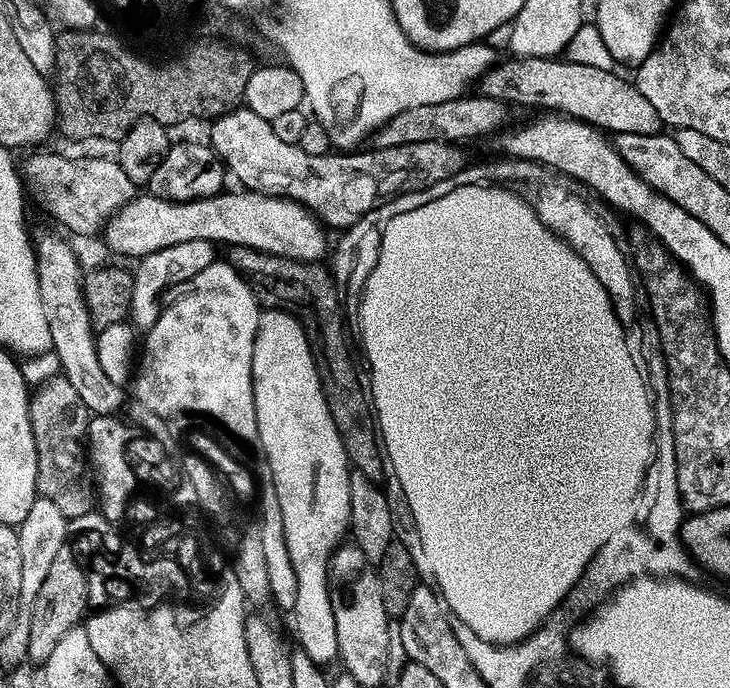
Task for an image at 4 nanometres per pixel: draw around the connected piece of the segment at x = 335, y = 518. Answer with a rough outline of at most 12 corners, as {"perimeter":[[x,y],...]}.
{"perimeter":[[261,311],[262,460],[297,578],[296,644],[338,656],[328,560],[350,465],[291,312]]}

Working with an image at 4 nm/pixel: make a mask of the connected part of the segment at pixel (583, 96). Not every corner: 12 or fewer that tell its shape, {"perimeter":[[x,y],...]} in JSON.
{"perimeter":[[575,58],[501,59],[479,95],[654,135],[631,79]]}

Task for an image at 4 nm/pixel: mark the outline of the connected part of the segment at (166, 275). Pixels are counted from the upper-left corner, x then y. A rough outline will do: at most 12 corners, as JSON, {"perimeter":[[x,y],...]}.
{"perimeter":[[211,240],[178,242],[134,269],[128,316],[147,330],[160,295],[217,259]]}

